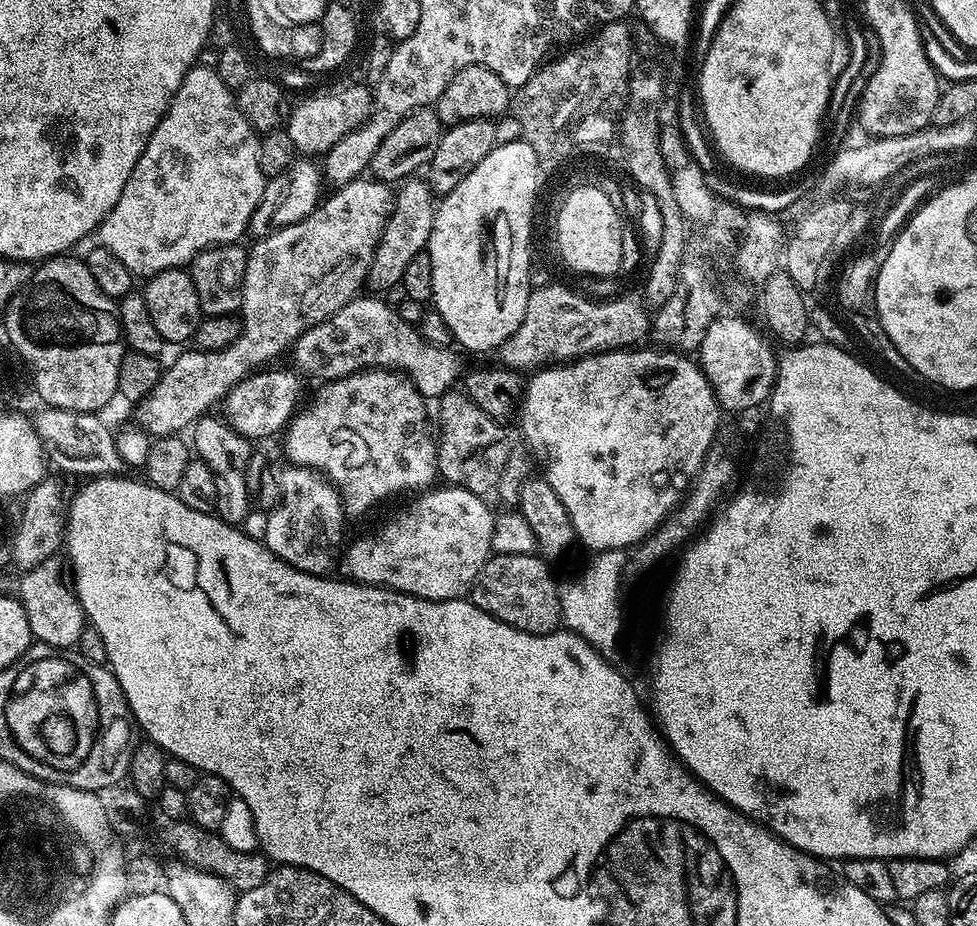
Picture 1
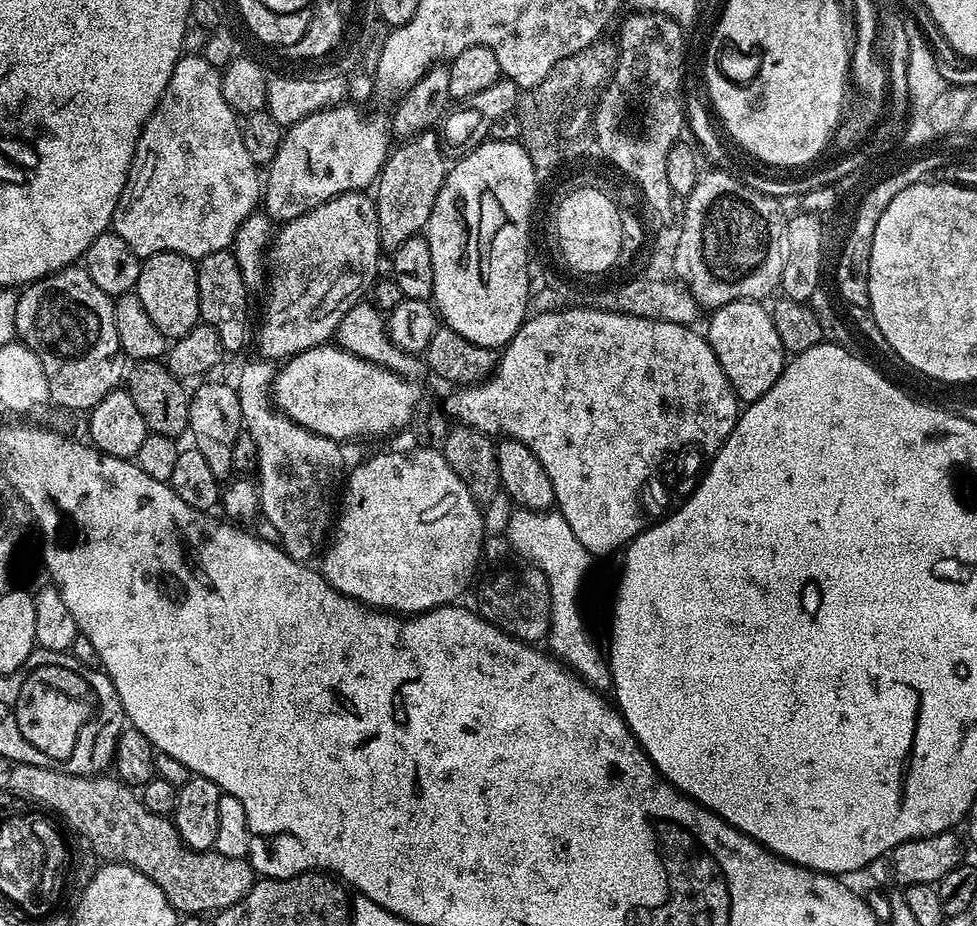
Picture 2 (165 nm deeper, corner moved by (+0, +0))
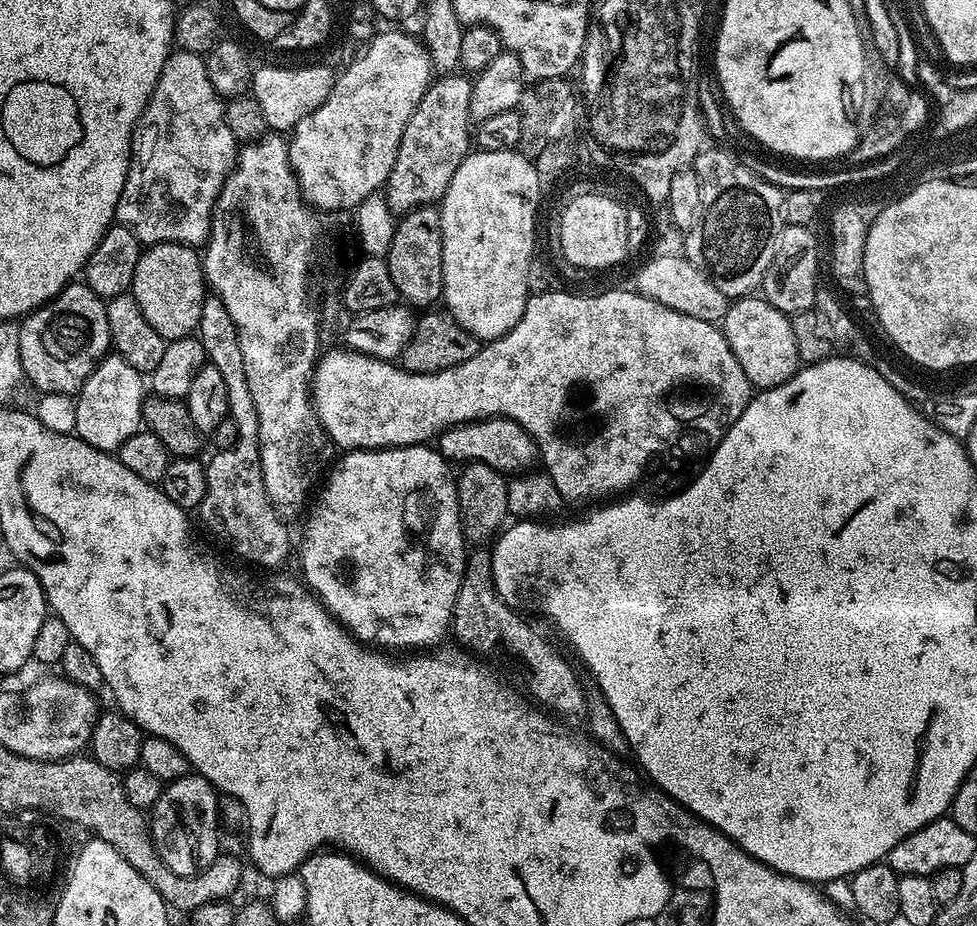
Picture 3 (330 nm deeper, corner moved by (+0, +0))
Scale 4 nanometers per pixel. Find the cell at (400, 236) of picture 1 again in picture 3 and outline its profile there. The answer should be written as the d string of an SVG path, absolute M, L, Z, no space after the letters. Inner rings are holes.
M464 74L441 76L444 76L441 80L440 77L433 79L428 85L422 102L418 102L418 110L414 110L414 114L410 114L410 122L406 122L406 130L398 146L398 158L394 158L386 185L386 199L393 213L413 212L415 208L432 206L443 200L450 178L454 178L454 170L462 166L470 151L473 81Z

